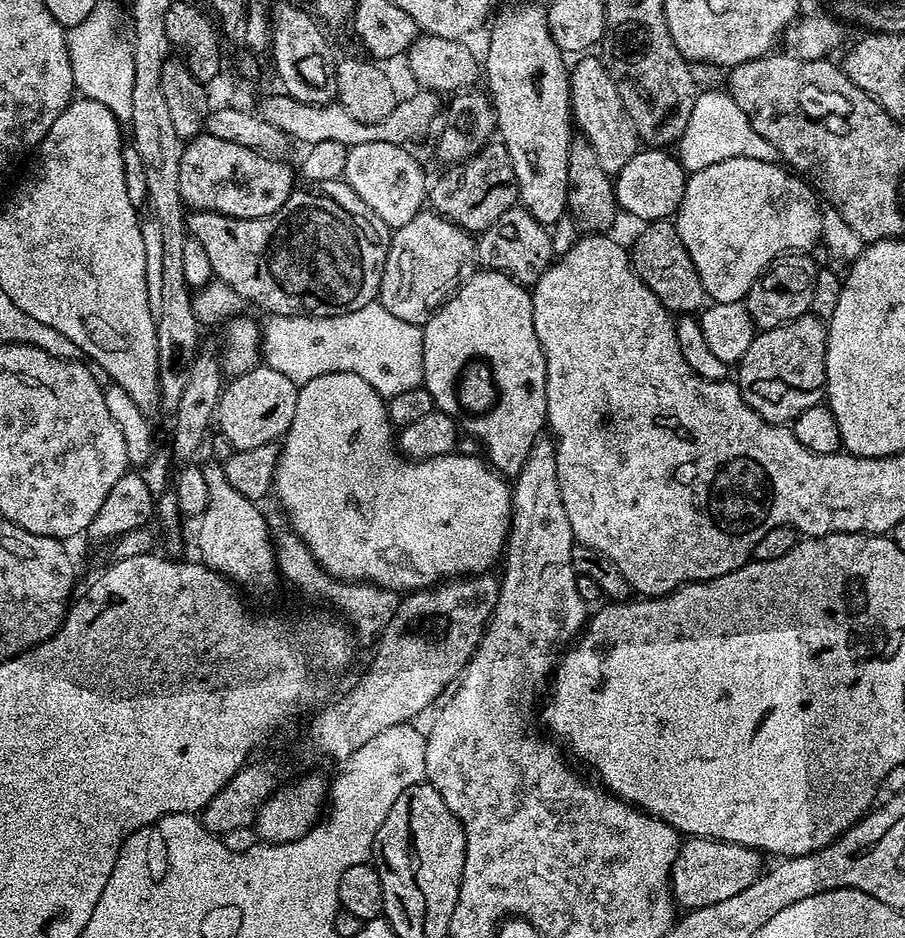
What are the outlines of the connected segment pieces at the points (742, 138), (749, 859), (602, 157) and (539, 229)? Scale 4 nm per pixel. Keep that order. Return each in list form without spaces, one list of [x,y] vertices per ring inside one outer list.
[[[701,91],[694,102],[694,110],[690,110],[690,122],[686,122],[686,130],[678,141],[678,159],[685,173],[691,174],[710,166],[714,162],[722,162],[726,158],[758,158],[759,160],[780,160],[780,152],[766,140],[754,126],[750,126],[750,118],[742,114],[727,91]]]
[[[705,836],[685,839],[672,867],[672,898],[681,909],[691,910],[702,906],[714,906],[714,902],[726,902],[734,894],[742,894],[750,882],[762,871],[761,853],[754,848],[738,846]]]
[[[588,54],[570,68],[570,98],[572,99],[572,119],[579,135],[584,136],[594,146],[594,154],[598,154],[598,162],[602,162],[602,170],[610,174],[618,173],[630,158],[641,147],[642,141],[636,135],[630,114],[622,106],[622,98],[618,94],[618,86],[610,78],[599,58]]]
[[[523,206],[511,208],[498,218],[498,222],[476,236],[476,259],[481,269],[504,272],[511,280],[535,286],[554,259],[552,233]]]

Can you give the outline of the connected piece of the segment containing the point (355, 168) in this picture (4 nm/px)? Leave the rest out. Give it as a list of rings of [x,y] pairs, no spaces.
[[[364,142],[348,149],[343,179],[390,230],[406,226],[423,209],[427,199],[426,174],[405,145],[388,142]]]

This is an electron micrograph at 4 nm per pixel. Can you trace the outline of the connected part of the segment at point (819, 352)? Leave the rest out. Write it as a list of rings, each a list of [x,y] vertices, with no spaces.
[[[815,314],[799,316],[782,326],[757,331],[754,342],[750,342],[750,350],[746,350],[735,369],[736,376],[734,372],[734,380],[740,386],[742,398],[762,419],[772,424],[787,425],[798,414],[802,414],[802,410],[810,410],[810,406],[821,403],[826,382],[827,345],[828,330],[825,321]]]

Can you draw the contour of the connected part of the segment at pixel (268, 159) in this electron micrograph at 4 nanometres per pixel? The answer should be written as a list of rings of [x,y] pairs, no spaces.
[[[201,134],[184,145],[178,186],[189,209],[253,220],[274,214],[292,196],[292,172],[294,176],[293,165],[291,168],[273,155],[238,146],[238,142],[226,142],[226,138]]]

